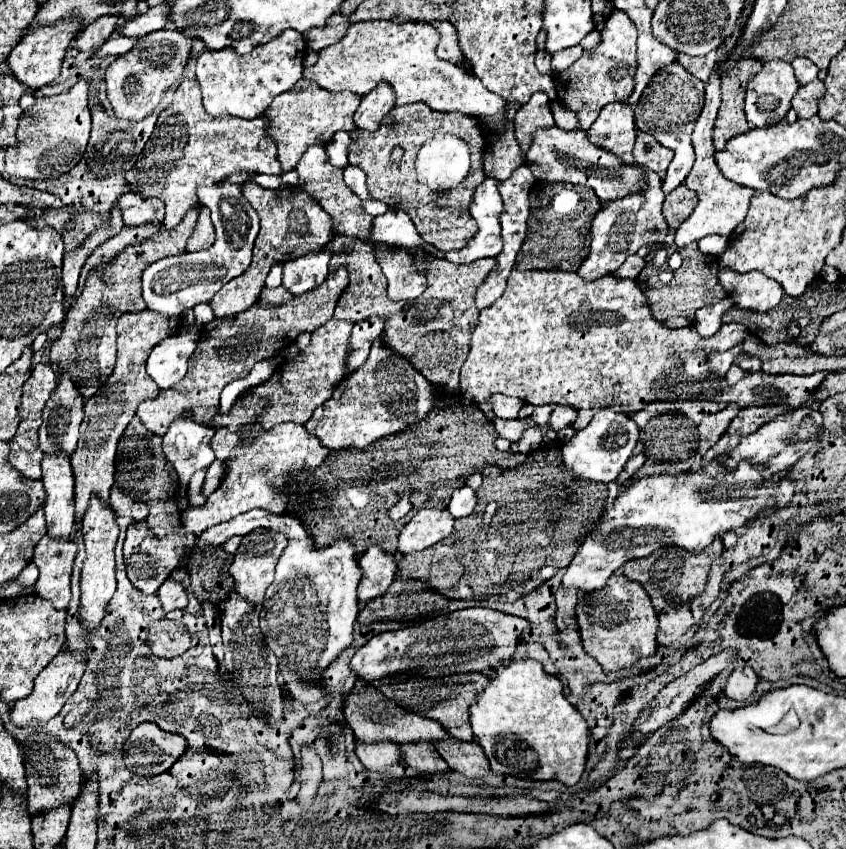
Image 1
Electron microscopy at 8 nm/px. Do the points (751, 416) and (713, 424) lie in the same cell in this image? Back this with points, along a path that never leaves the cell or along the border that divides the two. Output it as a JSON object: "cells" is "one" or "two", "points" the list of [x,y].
{"cells":"two","points":[[716,445],[730,426],[732,419],[740,411]]}

